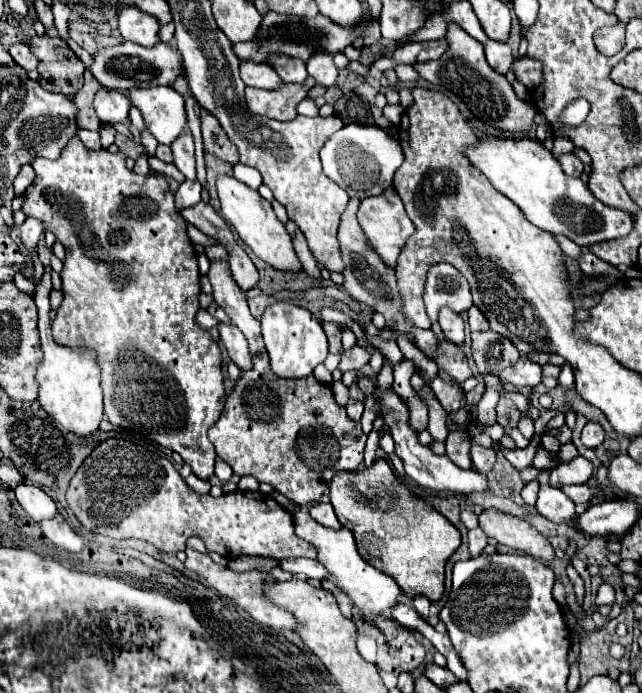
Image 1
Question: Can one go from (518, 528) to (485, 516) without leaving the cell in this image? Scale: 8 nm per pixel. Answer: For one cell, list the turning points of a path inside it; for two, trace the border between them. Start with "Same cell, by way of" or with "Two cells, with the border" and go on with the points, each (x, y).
Same cell, by way of (499, 525)

